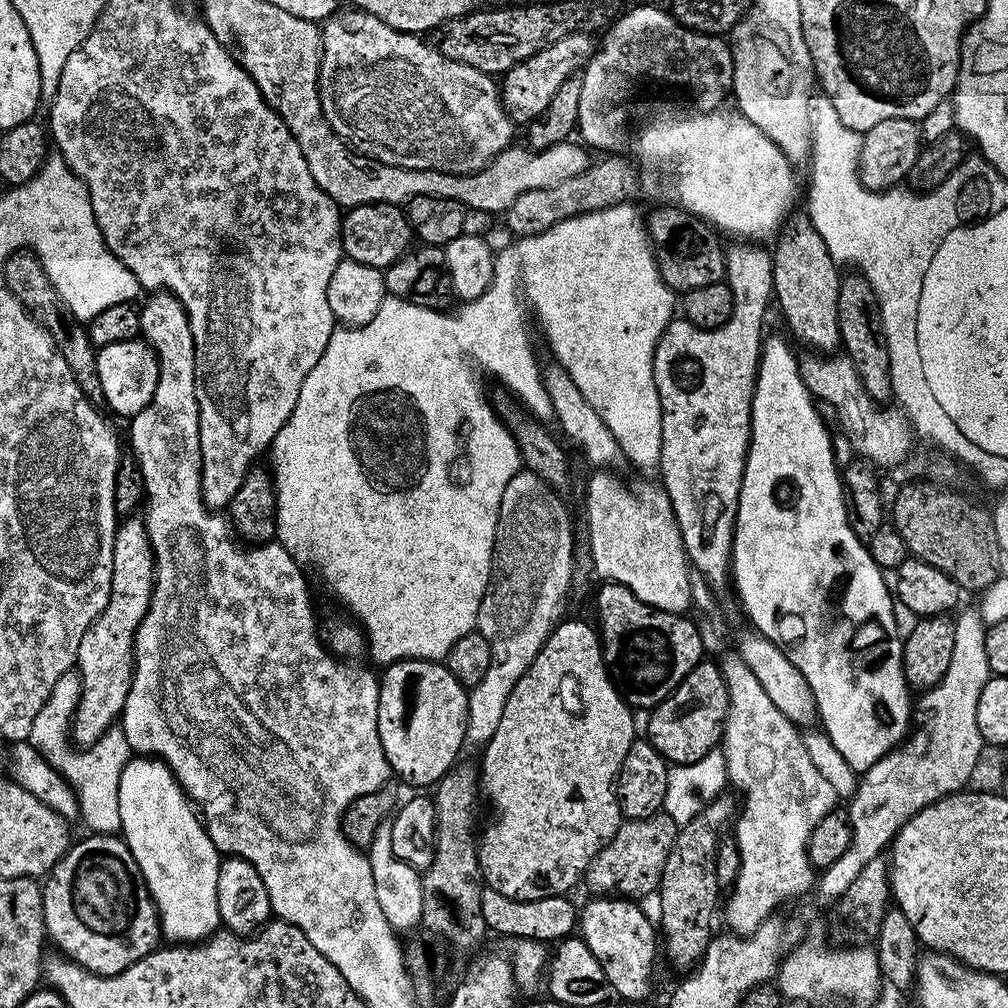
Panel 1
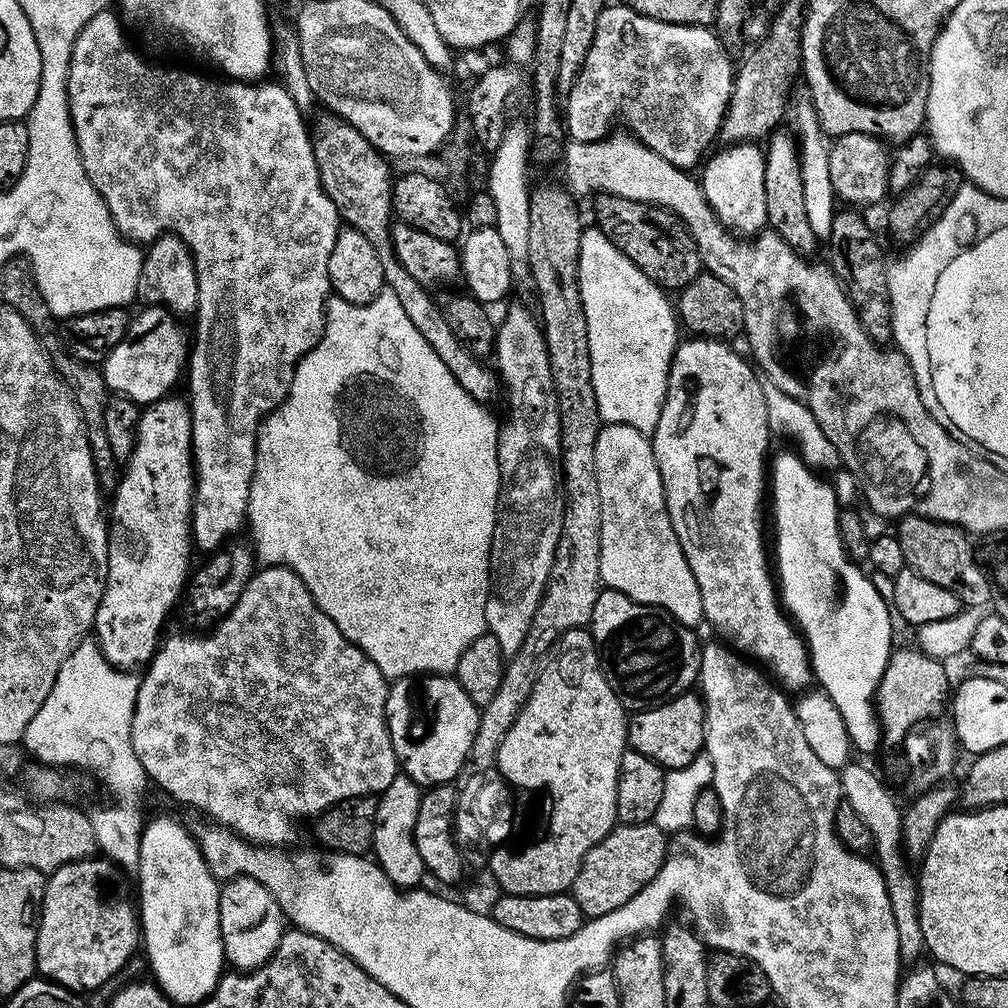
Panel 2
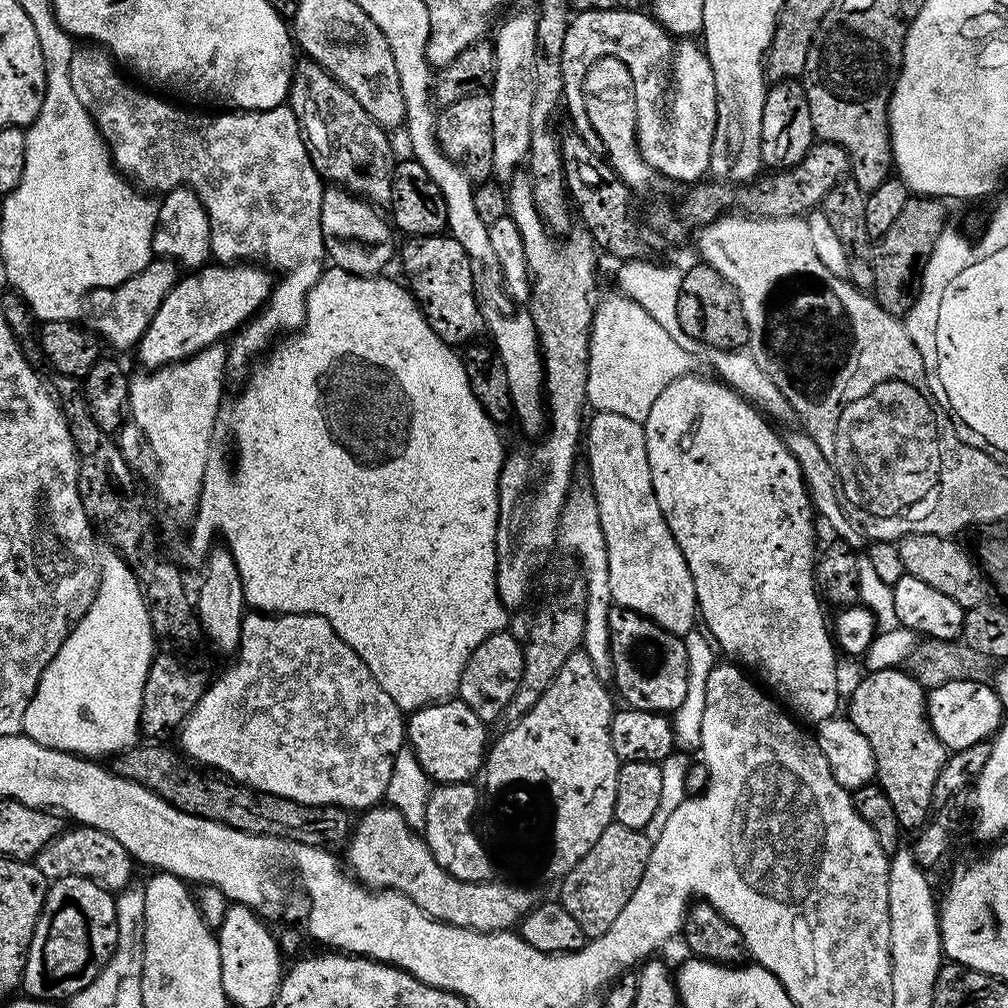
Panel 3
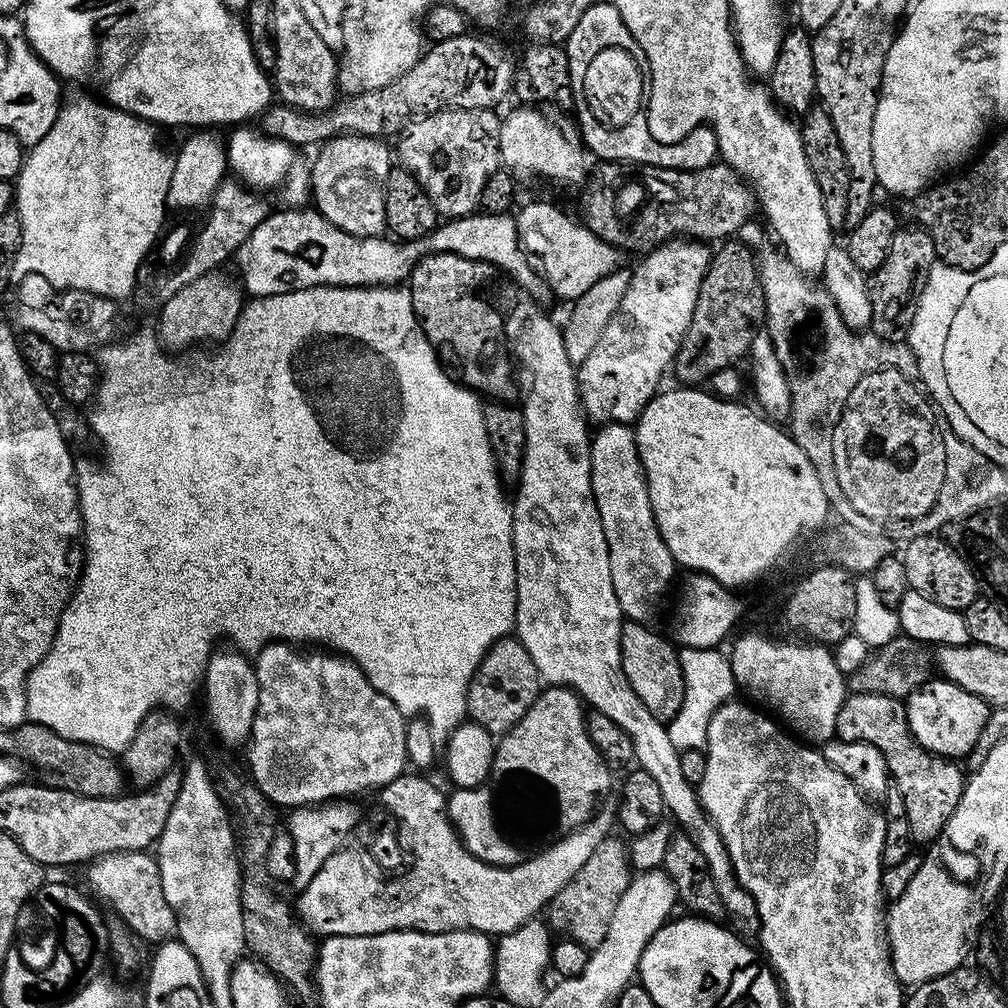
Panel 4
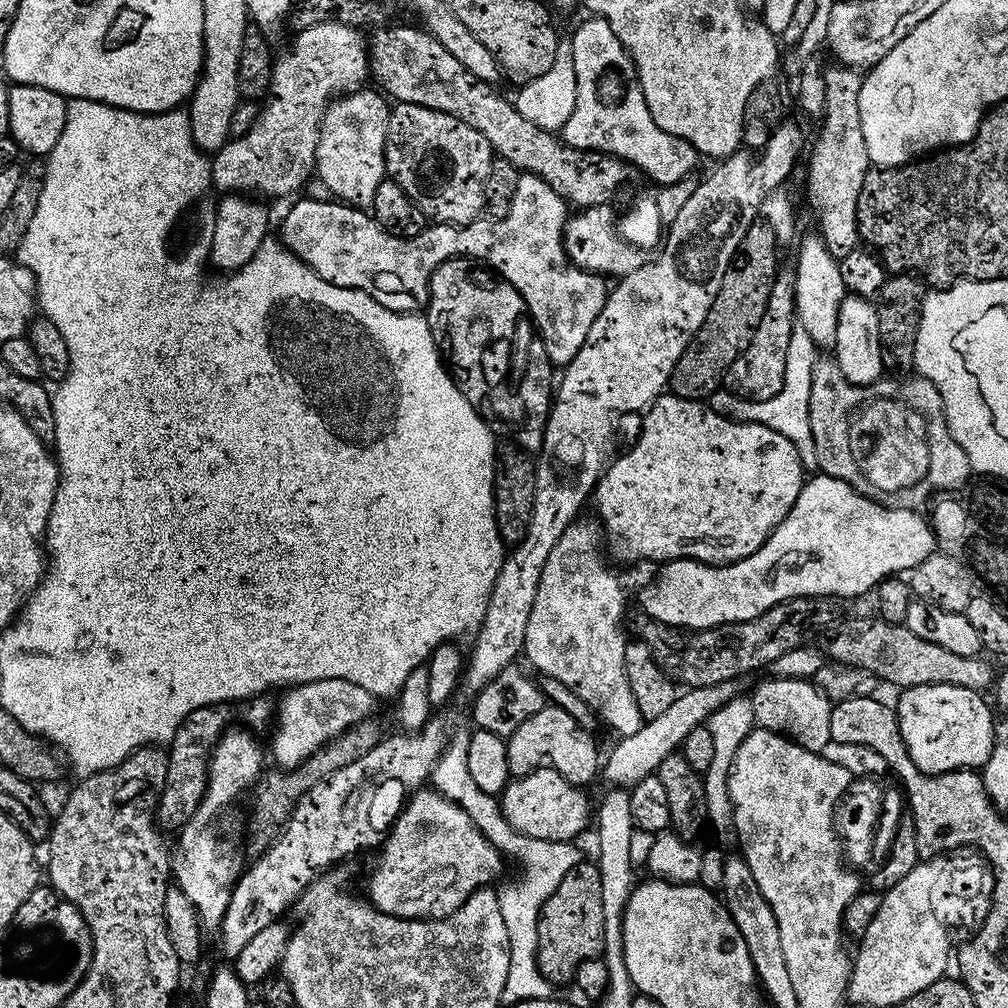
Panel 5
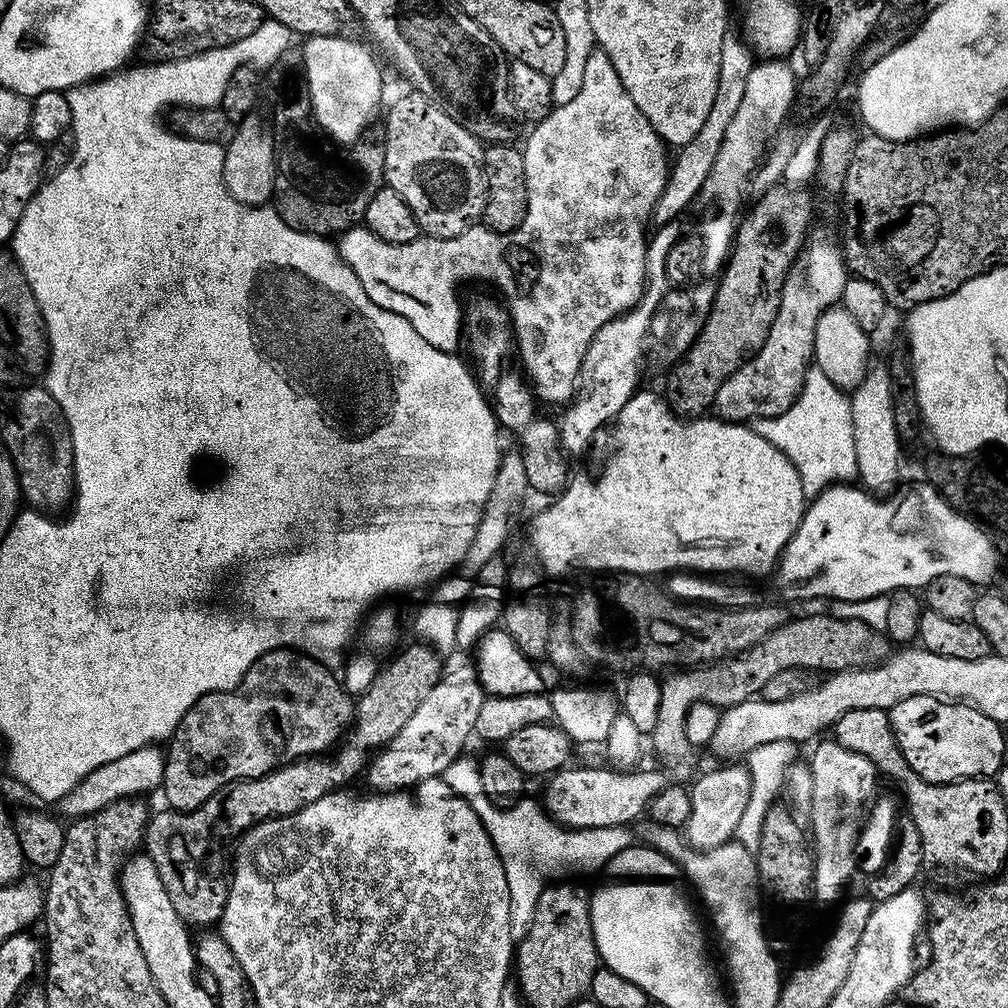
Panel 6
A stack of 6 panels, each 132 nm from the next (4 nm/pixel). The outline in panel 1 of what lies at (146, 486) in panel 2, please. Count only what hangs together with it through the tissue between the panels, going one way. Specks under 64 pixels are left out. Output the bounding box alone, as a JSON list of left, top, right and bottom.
[70,519,156,746]

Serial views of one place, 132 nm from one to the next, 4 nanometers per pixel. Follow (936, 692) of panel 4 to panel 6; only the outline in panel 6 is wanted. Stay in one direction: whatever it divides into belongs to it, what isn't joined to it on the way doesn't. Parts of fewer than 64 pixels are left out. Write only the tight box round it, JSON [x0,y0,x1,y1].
[888,696,1005,784]

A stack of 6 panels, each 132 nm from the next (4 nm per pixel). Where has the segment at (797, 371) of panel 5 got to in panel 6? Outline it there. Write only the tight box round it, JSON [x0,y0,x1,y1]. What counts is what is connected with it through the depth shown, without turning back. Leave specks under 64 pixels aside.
[750,370,857,498]

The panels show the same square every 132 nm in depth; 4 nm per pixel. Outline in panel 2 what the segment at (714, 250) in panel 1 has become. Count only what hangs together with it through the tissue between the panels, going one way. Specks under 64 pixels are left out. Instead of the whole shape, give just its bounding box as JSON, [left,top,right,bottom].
[595,194,702,290]

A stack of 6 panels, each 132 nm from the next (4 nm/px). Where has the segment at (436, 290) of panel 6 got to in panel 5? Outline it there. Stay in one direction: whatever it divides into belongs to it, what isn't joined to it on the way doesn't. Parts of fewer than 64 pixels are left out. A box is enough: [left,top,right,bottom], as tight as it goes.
[279,18,698,366]

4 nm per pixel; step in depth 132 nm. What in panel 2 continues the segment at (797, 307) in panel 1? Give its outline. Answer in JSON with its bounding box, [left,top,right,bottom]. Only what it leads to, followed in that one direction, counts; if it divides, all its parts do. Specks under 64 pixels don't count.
[764,130,818,254]

